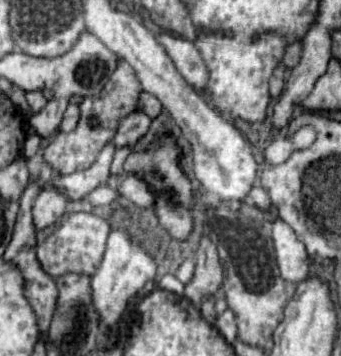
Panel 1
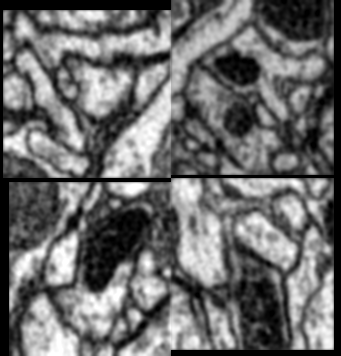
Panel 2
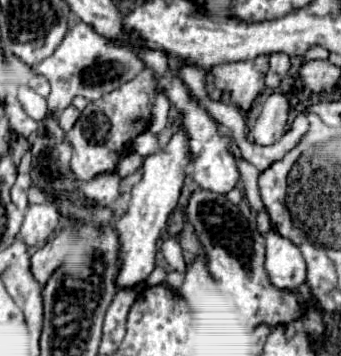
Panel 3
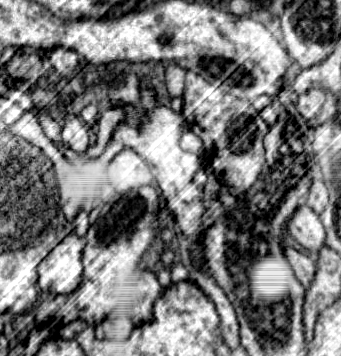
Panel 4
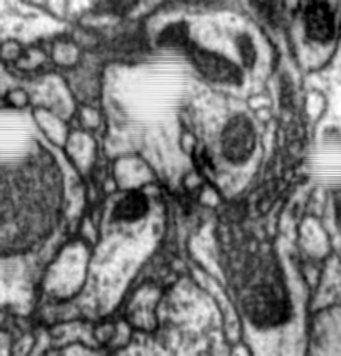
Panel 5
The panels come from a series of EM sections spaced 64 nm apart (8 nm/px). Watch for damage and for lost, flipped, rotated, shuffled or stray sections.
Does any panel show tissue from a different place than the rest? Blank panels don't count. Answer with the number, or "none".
none

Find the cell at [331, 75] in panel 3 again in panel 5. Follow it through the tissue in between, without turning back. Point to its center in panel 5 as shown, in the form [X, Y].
[32, 61]

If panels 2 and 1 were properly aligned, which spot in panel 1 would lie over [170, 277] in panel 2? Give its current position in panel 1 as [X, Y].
[179, 274]

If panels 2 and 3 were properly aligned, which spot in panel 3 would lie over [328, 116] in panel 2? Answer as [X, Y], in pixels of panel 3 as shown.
[4, 120]

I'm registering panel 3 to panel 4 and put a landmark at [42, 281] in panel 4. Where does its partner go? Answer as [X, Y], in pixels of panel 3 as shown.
[298, 281]

